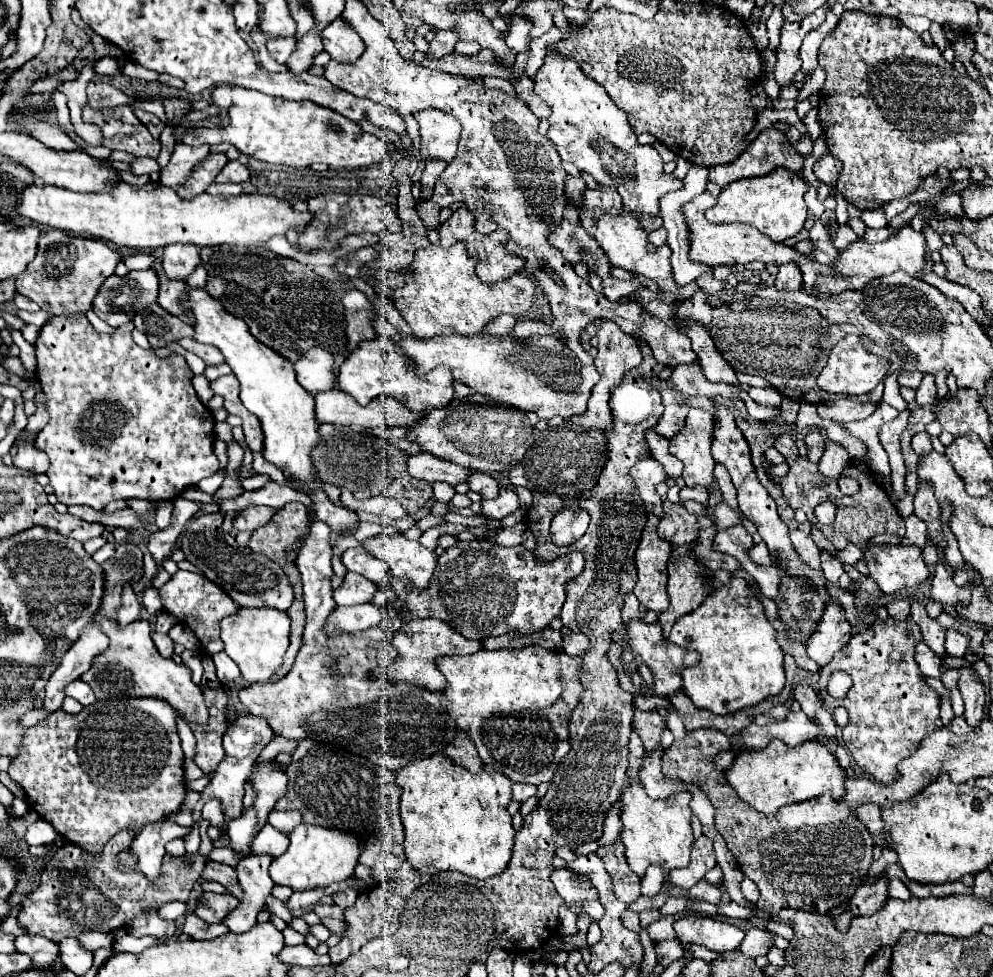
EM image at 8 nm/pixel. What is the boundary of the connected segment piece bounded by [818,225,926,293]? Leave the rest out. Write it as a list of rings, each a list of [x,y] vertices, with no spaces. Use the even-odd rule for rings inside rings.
[[[908,225],[884,243],[864,243],[862,239],[858,239],[848,249],[840,251],[840,261],[836,261],[832,267],[836,267],[840,275],[846,275],[846,279],[822,279],[822,281],[818,281],[818,287],[826,289],[826,293],[840,293],[840,291],[846,291],[846,289],[864,289],[872,279],[890,275],[898,269],[906,271],[912,277],[918,277],[918,273],[922,273],[924,267],[926,267],[926,237],[924,237],[924,231],[914,231]]]

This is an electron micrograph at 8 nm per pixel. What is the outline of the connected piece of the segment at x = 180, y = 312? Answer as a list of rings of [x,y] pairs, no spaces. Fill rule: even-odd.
[[[156,265],[156,271],[158,271],[158,275],[160,275],[160,297],[158,297],[158,303],[160,303],[166,311],[170,311],[174,317],[178,317],[180,321],[192,325],[192,323],[194,323],[192,313],[190,313],[188,309],[184,311],[184,307],[182,307],[182,303],[180,303],[182,291],[186,291],[186,283],[184,283],[184,281],[170,281],[170,279],[162,273],[162,267],[160,267],[160,265]]]

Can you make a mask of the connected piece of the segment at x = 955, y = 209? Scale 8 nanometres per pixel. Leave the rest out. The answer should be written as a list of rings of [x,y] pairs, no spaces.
[[[958,193],[950,195],[950,197],[944,197],[938,205],[936,205],[936,213],[940,211],[946,211],[946,213],[952,213],[952,215],[962,215],[962,203],[958,201]]]

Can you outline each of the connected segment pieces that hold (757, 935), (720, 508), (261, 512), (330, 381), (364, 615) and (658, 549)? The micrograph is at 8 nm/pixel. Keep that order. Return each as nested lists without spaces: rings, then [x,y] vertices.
[[[752,927],[746,931],[746,937],[740,945],[740,951],[746,955],[746,957],[760,957],[760,955],[766,955],[768,949],[772,947],[772,939],[770,935],[766,933],[766,929],[762,927]]]
[[[724,501],[718,503],[716,509],[714,509],[714,527],[716,527],[716,531],[728,529],[728,527],[734,527],[734,525],[742,525],[742,519],[744,519],[744,515],[734,511]]]
[[[250,505],[246,509],[240,509],[238,515],[234,517],[232,525],[236,531],[256,531],[258,527],[264,527],[270,523],[270,519],[274,517],[276,509],[274,507],[258,507],[258,505]]]
[[[310,349],[306,357],[294,365],[298,383],[310,393],[322,393],[336,387],[336,363],[324,349]]]
[[[362,603],[352,607],[336,607],[334,617],[330,617],[330,629],[342,629],[346,633],[356,633],[370,629],[382,621],[382,607],[374,603]]]
[[[648,515],[648,523],[642,531],[642,537],[634,555],[636,571],[638,571],[634,595],[650,611],[662,613],[668,609],[666,565],[668,565],[672,549],[668,541],[662,541],[658,537],[656,525],[658,525],[658,517]]]

